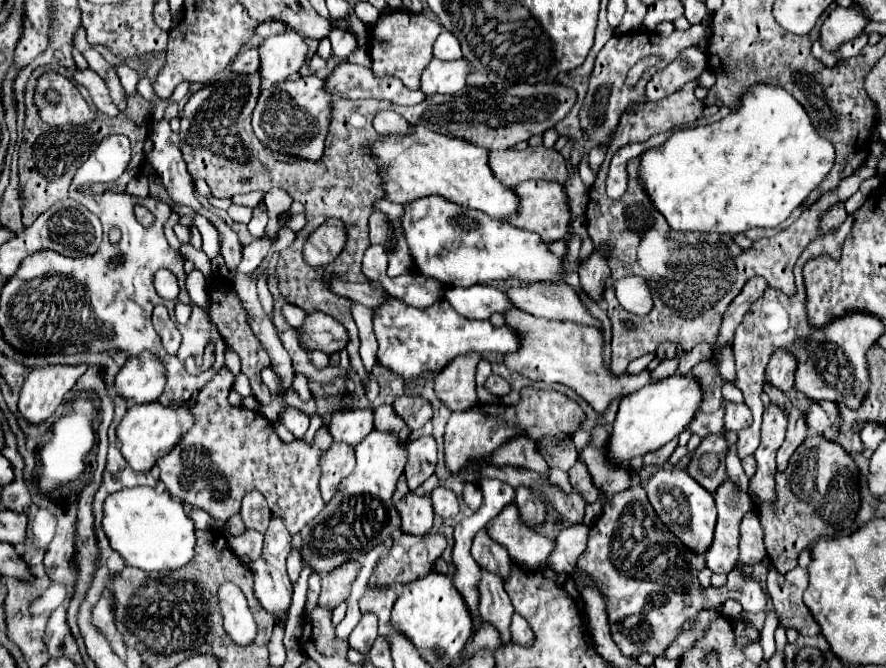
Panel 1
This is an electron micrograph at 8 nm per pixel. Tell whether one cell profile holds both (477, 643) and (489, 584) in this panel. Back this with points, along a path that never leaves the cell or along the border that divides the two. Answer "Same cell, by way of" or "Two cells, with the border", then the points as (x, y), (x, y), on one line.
Two cells, with the border (483, 622), (493, 625), (493, 628), (495, 628), (495, 630), (498, 630), (500, 636), (500, 647)

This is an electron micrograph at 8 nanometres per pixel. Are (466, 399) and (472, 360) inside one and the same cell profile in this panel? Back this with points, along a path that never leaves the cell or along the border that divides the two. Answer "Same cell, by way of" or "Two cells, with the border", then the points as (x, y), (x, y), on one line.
Same cell, by way of (467, 380)

